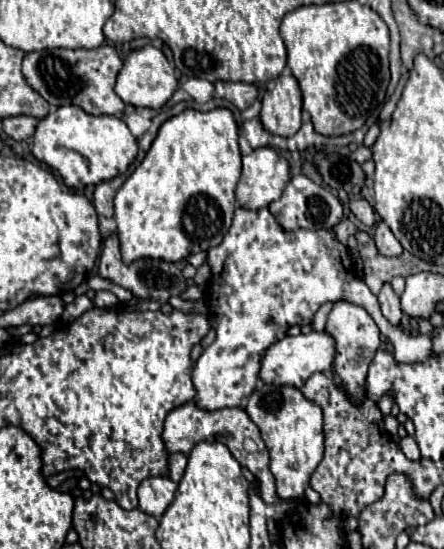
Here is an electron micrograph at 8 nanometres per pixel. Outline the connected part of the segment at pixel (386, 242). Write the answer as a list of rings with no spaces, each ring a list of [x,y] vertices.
[[[379,221],[379,223],[375,225],[375,235],[373,235],[373,239],[375,239],[375,243],[377,243],[379,253],[385,255],[385,257],[397,257],[397,255],[403,253],[401,243],[395,239],[395,235],[391,233],[391,229],[389,229],[383,221]]]

